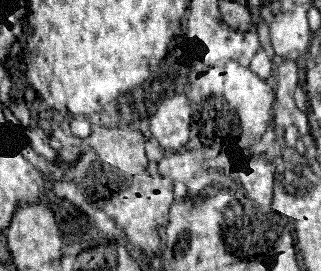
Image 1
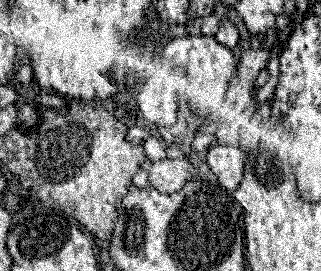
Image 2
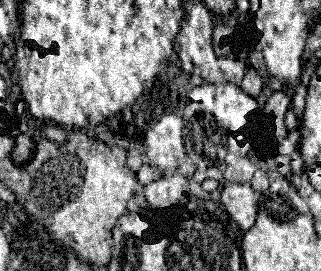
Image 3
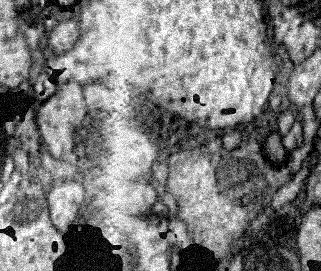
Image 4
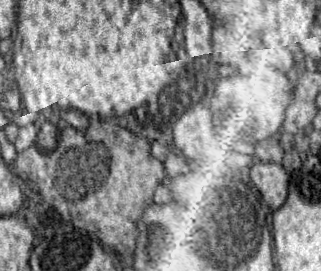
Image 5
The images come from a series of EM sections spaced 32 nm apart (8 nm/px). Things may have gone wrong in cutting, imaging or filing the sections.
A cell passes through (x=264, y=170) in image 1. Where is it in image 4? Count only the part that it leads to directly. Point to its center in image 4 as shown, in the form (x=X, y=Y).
(x=64, y=198)

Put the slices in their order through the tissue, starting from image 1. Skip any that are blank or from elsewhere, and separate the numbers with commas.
1, 4, 3, 5, 2

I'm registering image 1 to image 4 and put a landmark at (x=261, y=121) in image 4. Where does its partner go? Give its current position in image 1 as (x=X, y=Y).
(x=46, y=111)

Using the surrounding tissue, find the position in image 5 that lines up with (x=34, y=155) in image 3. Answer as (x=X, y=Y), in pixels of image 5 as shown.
(x=59, y=143)

